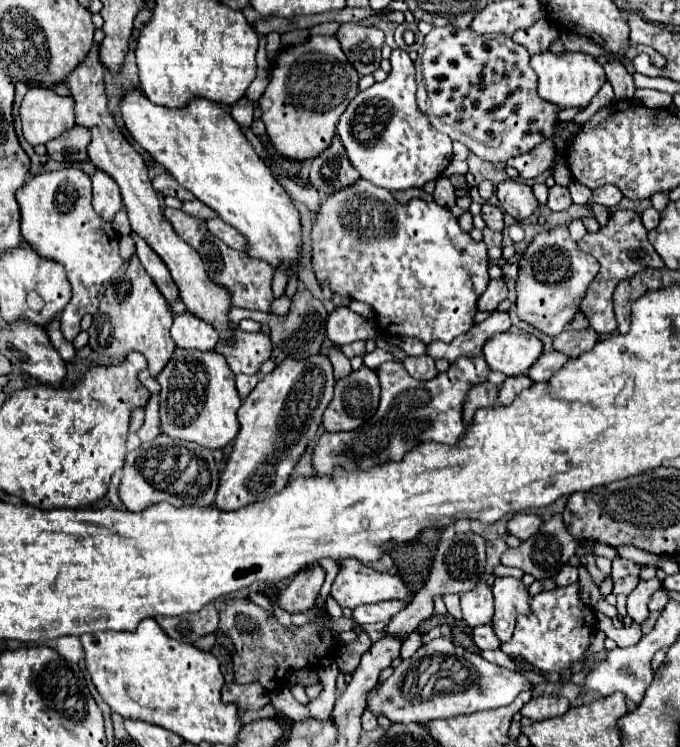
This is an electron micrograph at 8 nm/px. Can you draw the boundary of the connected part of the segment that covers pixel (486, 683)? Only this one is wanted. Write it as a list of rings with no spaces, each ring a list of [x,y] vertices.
[[[467,652],[466,654],[459,654],[460,656],[467,657],[467,661],[471,664],[471,667],[478,670],[478,675],[469,688],[461,688],[457,690],[455,694],[453,692],[441,692],[441,694],[435,694],[431,696],[429,700],[417,700],[417,698],[409,698],[407,696],[407,678],[409,678],[409,660],[401,662],[393,676],[387,678],[383,682],[383,686],[379,690],[371,690],[369,696],[367,696],[367,706],[373,710],[373,714],[387,714],[387,718],[395,724],[395,722],[429,722],[429,720],[435,720],[435,718],[451,718],[451,716],[457,716],[457,714],[471,714],[471,712],[477,712],[477,710],[489,710],[489,708],[499,708],[499,706],[507,706],[515,700],[515,696],[523,690],[529,690],[531,684],[521,678],[519,674],[511,672],[511,670],[505,670],[497,664],[491,664],[487,662],[480,654]]]

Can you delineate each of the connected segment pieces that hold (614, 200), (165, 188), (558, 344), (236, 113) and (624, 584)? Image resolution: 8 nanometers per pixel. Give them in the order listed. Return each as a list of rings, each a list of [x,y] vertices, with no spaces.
[[[613,184],[599,186],[599,188],[593,190],[593,196],[591,196],[591,200],[585,206],[591,208],[593,204],[603,204],[603,206],[613,208],[613,206],[617,206],[621,202],[621,198],[623,198],[623,194],[621,194],[621,190],[617,186],[613,186]]]
[[[163,172],[163,174],[159,174],[159,176],[153,178],[153,188],[155,188],[159,194],[163,194],[163,196],[175,196],[175,198],[179,198],[181,202],[185,202],[185,200],[195,200],[193,194],[189,194],[189,190],[181,188],[179,182],[177,182],[171,174],[167,174],[167,172]]]
[[[585,328],[585,330],[563,330],[557,338],[553,338],[553,350],[575,358],[587,350],[591,350],[595,346],[595,342],[599,340],[597,332],[593,328]]]
[[[239,100],[231,106],[231,116],[239,126],[251,126],[253,122],[253,102],[251,100]]]
[[[625,576],[621,580],[615,580],[613,582],[613,594],[631,594],[631,590],[637,586],[639,582],[639,576]]]

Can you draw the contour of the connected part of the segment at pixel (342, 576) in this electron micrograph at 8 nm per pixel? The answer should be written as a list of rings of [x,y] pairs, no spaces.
[[[345,560],[339,564],[339,574],[333,582],[331,596],[341,608],[349,610],[381,600],[411,600],[409,590],[399,576],[373,570],[359,560]]]

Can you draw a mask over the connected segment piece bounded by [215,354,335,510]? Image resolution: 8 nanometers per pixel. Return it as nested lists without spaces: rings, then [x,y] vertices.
[[[315,354],[313,358],[309,356],[307,360],[285,360],[281,362],[271,374],[267,374],[255,388],[253,392],[243,400],[237,418],[239,418],[239,434],[235,438],[231,456],[225,464],[225,470],[219,476],[219,488],[217,488],[217,498],[215,506],[221,510],[237,510],[243,508],[249,502],[259,502],[265,500],[281,490],[289,482],[289,476],[303,456],[305,448],[309,446],[311,440],[315,440],[317,430],[321,426],[321,418],[325,408],[329,406],[333,398],[333,368],[327,356]]]

